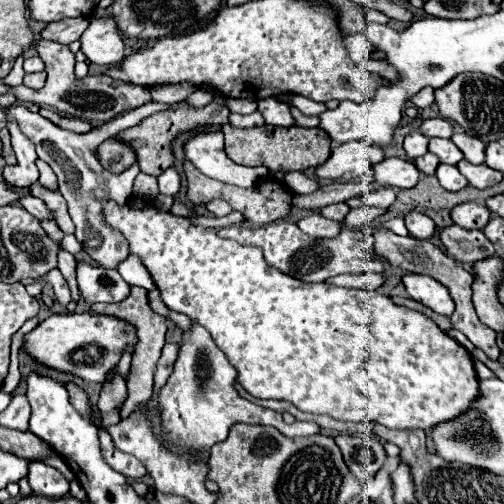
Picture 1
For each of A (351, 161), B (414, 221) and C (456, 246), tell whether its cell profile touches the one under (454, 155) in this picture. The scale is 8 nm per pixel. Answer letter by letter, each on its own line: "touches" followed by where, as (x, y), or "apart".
A: apart
B: apart
C: apart

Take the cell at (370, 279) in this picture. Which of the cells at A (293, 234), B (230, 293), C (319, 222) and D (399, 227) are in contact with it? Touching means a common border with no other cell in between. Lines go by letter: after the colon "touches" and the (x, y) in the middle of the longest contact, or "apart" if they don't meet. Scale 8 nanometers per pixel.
A: touches (355, 273)
B: touches (350, 287)
C: apart
D: apart

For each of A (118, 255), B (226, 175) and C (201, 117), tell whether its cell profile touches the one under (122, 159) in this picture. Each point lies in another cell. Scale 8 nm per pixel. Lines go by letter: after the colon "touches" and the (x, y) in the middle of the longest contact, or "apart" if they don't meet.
A: touches (114, 171)
B: apart
C: touches (130, 146)

